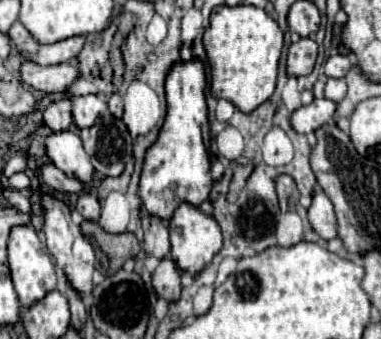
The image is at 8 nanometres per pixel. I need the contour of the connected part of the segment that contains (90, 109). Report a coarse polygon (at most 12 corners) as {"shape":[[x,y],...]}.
{"shape":[[81,95],[73,101],[73,123],[91,127],[107,111],[97,95]]}

